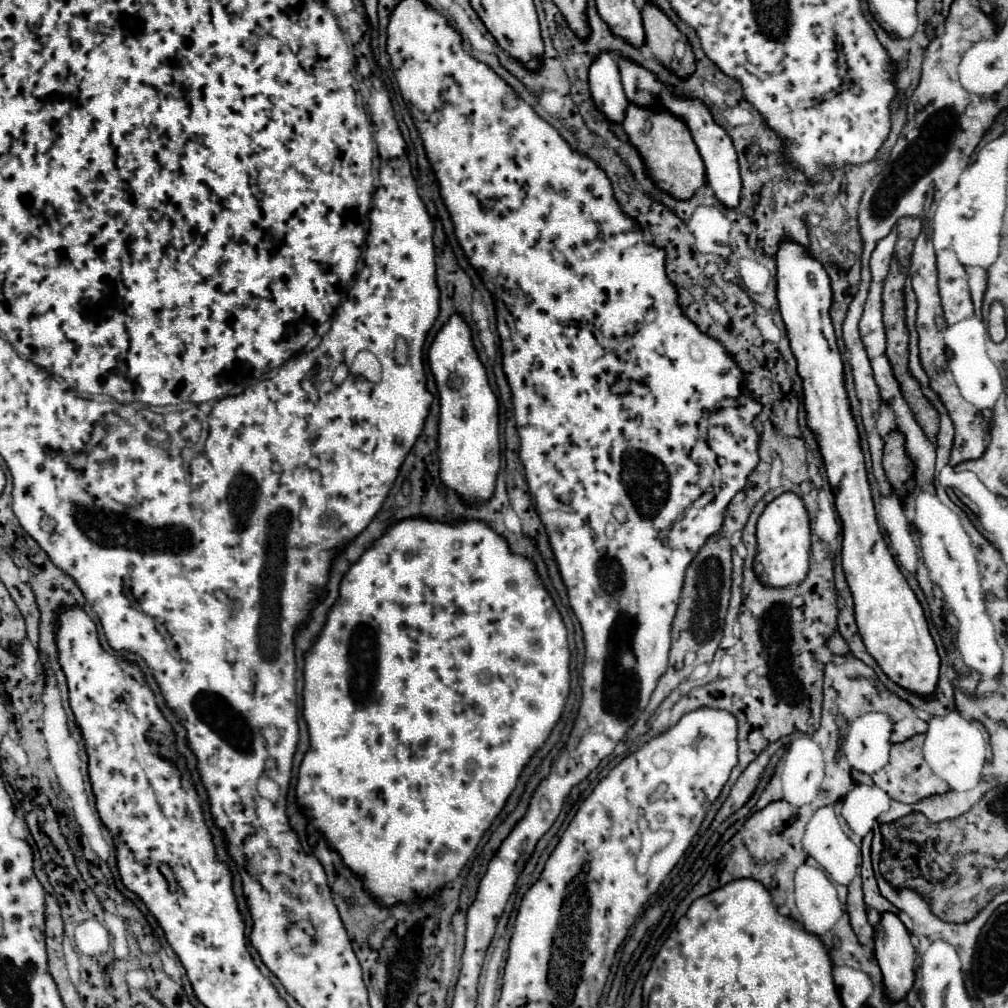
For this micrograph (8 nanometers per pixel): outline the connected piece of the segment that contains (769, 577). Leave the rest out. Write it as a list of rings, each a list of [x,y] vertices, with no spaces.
[[[784,492],[774,498],[758,518],[756,540],[756,562],[764,564],[764,572],[760,576],[762,584],[770,588],[786,588],[792,584],[800,584],[806,578],[810,558],[810,520],[800,496],[796,496],[794,492]]]

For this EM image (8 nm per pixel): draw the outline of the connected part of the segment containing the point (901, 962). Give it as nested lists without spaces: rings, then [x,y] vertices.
[[[882,914],[882,920],[876,928],[876,960],[882,970],[884,978],[884,994],[890,1002],[900,1002],[906,998],[914,984],[914,962],[916,962],[916,948],[910,942],[910,934],[900,922],[896,914]]]

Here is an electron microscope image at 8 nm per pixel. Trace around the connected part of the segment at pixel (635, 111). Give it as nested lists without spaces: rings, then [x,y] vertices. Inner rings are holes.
[[[634,104],[628,106],[626,118],[622,122],[624,132],[630,140],[630,144],[638,150],[646,174],[652,178],[652,182],[674,196],[676,200],[690,200],[698,188],[706,182],[704,164],[698,154],[698,148],[692,140],[690,130],[682,120],[672,116],[666,110],[650,110],[650,108],[638,108]]]

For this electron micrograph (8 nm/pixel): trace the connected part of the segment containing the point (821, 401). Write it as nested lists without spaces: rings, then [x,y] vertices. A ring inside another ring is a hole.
[[[790,240],[780,244],[776,260],[780,314],[786,324],[792,354],[798,362],[798,374],[802,378],[808,428],[820,446],[826,478],[842,520],[842,566],[854,598],[854,616],[860,636],[870,656],[878,662],[886,676],[890,676],[890,680],[902,684],[902,688],[910,688],[910,692],[922,692],[922,696],[926,696],[926,692],[934,692],[934,684],[938,682],[940,658],[928,632],[924,610],[898,570],[876,522],[858,428],[844,388],[842,360],[828,314],[832,304],[830,278],[826,276],[822,264],[818,264],[818,260],[814,260],[806,248]]]

